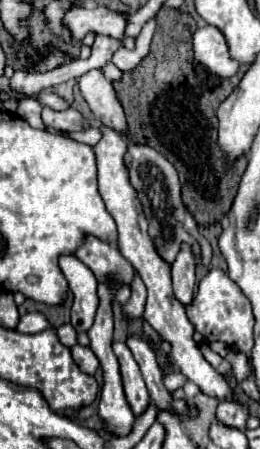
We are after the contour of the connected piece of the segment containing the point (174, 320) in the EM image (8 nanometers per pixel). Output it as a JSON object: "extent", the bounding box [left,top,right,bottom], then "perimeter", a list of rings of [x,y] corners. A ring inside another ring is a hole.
{"extent":[94,127,232,399],"perimeter":[[[100,127],[100,133],[102,133],[102,139],[94,145],[96,165],[98,165],[98,193],[108,213],[116,221],[120,253],[140,273],[148,289],[144,319],[150,323],[154,331],[158,331],[160,337],[164,337],[172,345],[170,355],[188,381],[196,383],[206,395],[212,395],[216,399],[226,399],[228,395],[232,395],[232,389],[228,387],[224,377],[216,369],[210,367],[210,363],[202,357],[198,345],[192,341],[194,327],[184,313],[184,305],[174,297],[172,281],[170,281],[170,267],[168,263],[164,263],[164,259],[160,259],[160,255],[156,255],[156,245],[152,243],[152,237],[148,235],[148,221],[144,219],[144,211],[140,211],[140,199],[136,199],[136,191],[132,191],[132,183],[128,183],[128,167],[124,167],[124,151],[128,151],[128,141],[124,139],[124,135],[116,135],[116,131],[108,131],[108,127]]]}

